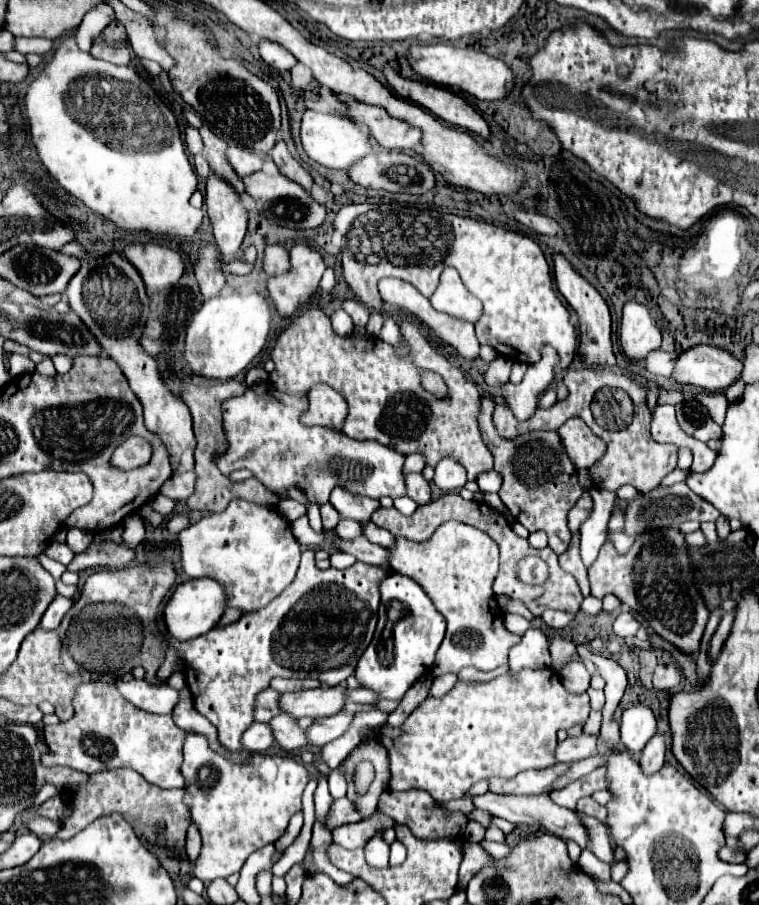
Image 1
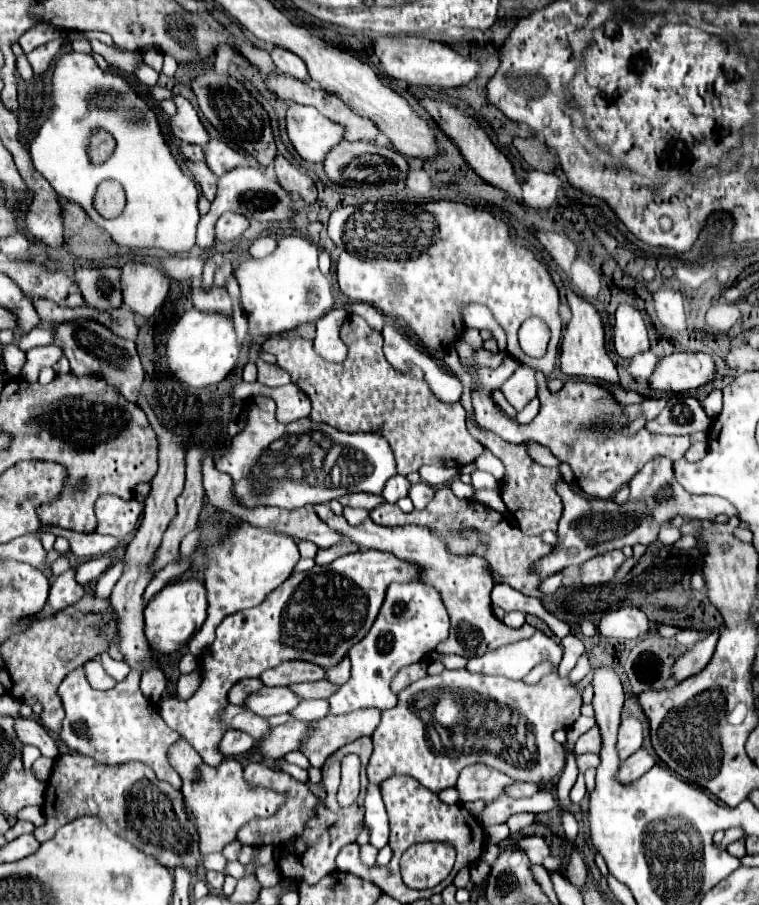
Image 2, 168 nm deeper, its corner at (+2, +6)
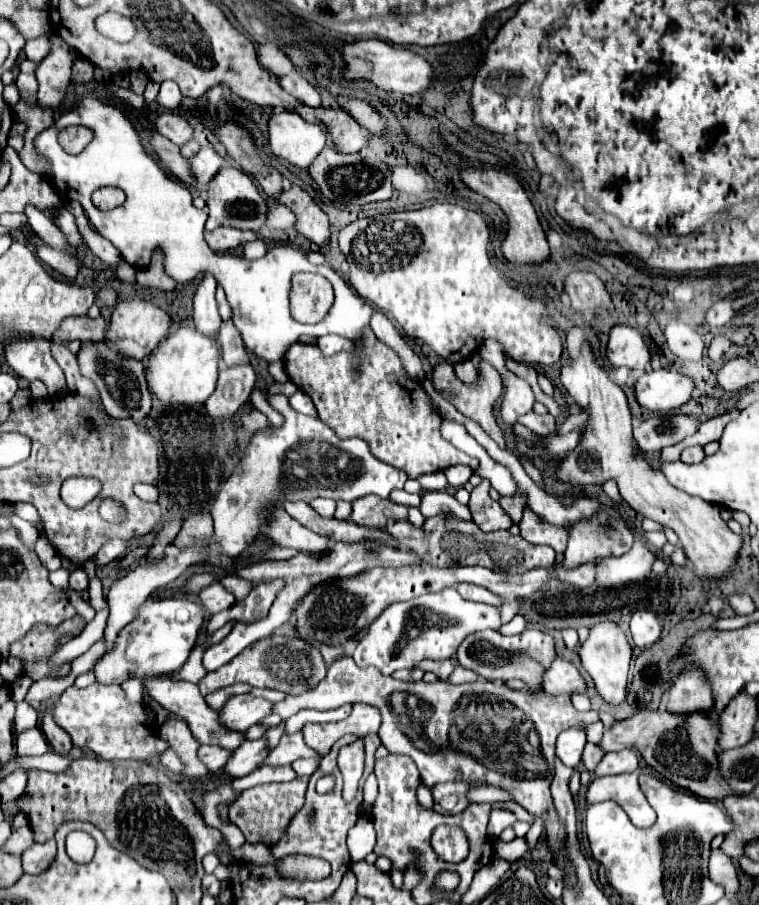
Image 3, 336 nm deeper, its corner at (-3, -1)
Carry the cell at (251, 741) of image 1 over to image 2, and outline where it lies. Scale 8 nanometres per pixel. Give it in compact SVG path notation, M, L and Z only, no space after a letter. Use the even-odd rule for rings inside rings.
M230 729L222 743L220 749L224 753L224 757L234 757L234 755L242 755L246 751L250 751L256 745L254 737L248 737L248 733L240 733L240 729Z

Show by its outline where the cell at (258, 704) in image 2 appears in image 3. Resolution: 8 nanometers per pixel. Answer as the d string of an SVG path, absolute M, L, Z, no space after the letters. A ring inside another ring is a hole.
M241 694L233 696L225 708L221 708L221 724L225 722L227 728L233 728L233 732L243 732L249 726L257 724L261 718L271 714L273 704L269 700L257 698L253 694Z

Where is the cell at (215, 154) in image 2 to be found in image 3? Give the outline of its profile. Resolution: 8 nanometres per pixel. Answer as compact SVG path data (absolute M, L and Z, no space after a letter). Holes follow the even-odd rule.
M201 148L195 156L189 158L191 172L195 178L195 188L201 190L225 164L225 160L213 148Z

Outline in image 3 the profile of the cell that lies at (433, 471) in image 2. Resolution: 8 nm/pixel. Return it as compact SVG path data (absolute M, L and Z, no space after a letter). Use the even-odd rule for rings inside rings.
M435 472L435 474L425 474L425 476L417 476L415 478L419 482L419 486L423 490L445 490L447 488L447 478L443 472Z

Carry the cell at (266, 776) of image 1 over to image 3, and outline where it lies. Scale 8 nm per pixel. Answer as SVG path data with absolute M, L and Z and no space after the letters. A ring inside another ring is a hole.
M169 748L165 754L161 754L161 758L159 758L159 762L167 768L167 770L171 770L171 772L175 772L175 774L179 774L181 770L183 770L183 764L181 764L181 760L173 754L173 750Z

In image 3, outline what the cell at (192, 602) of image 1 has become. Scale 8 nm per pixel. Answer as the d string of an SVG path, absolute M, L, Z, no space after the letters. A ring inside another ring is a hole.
M147 600L139 608L139 616L119 632L113 648L95 662L95 680L99 684L123 684L129 678L145 680L145 676L169 676L177 672L195 646L201 624L203 608L191 600Z

